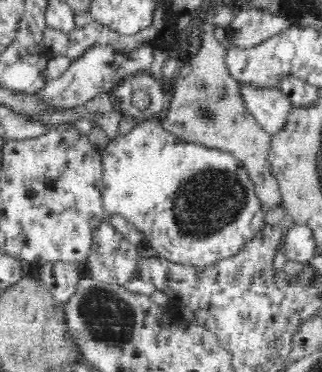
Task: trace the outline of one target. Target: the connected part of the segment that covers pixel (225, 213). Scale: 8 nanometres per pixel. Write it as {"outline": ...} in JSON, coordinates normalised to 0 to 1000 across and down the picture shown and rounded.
{"outline":[[[491,320],[425,328],[394,360],[370,358],[311,414],[314,438],[320,441],[320,476],[314,487],[317,540],[326,554],[329,578],[339,573],[385,578],[432,621],[441,642],[441,659],[435,661],[466,669],[484,688],[571,715],[649,715],[652,707],[674,704],[677,696],[739,683],[795,637],[814,637],[832,613],[817,594],[817,573],[804,565],[804,546],[789,524],[783,489],[770,481],[752,441],[720,414],[550,368],[537,352],[516,349],[506,328]]]}

